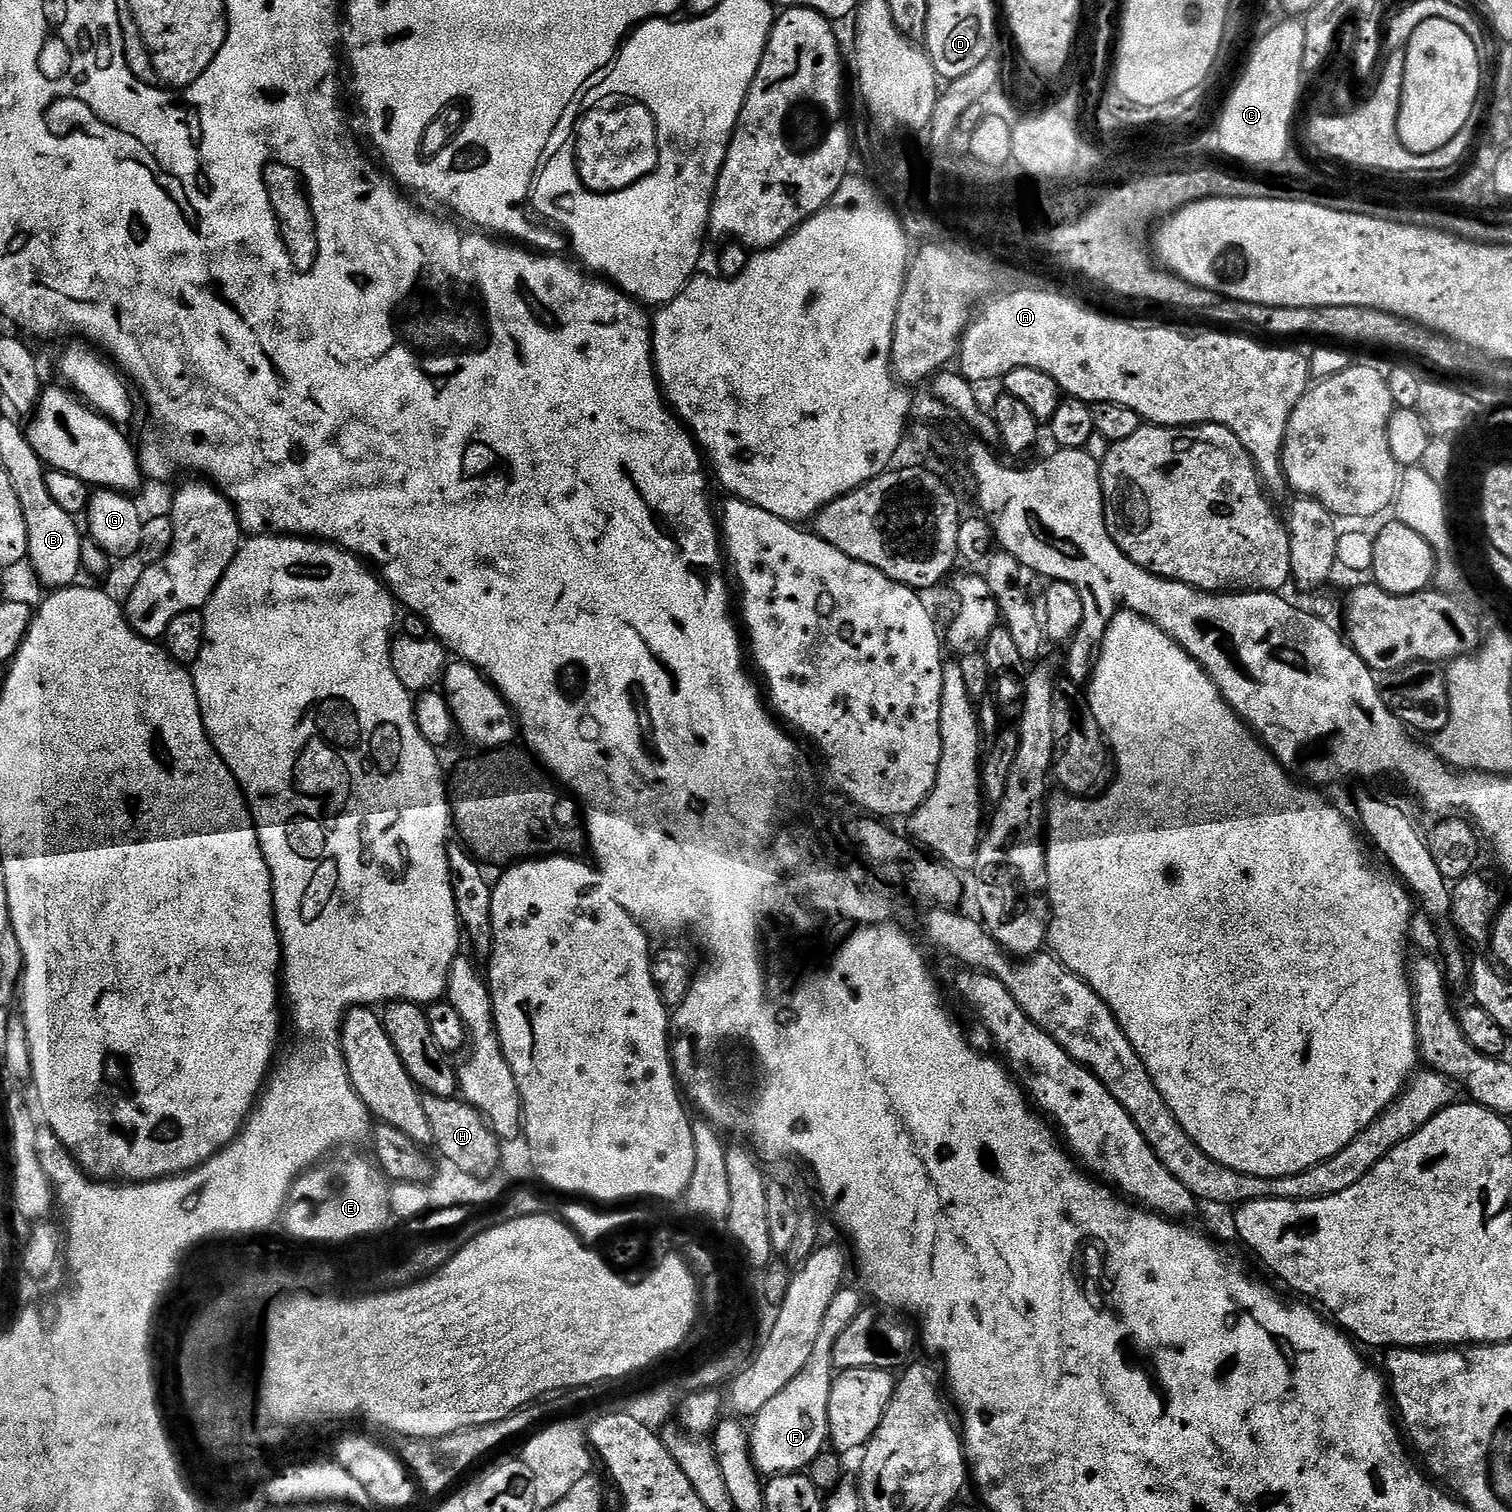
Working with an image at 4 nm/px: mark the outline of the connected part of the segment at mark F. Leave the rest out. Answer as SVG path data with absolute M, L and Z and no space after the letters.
M849 1286L843 1287L830 1302L826 1315L822 1318L813 1353L803 1367L802 1374L794 1378L777 1397L766 1402L766 1406L753 1417L749 1448L757 1471L764 1476L794 1474L804 1470L827 1445L829 1439L828 1414L829 1396L834 1379L833 1350L834 1343L842 1331L862 1311L864 1302L861 1296Z

